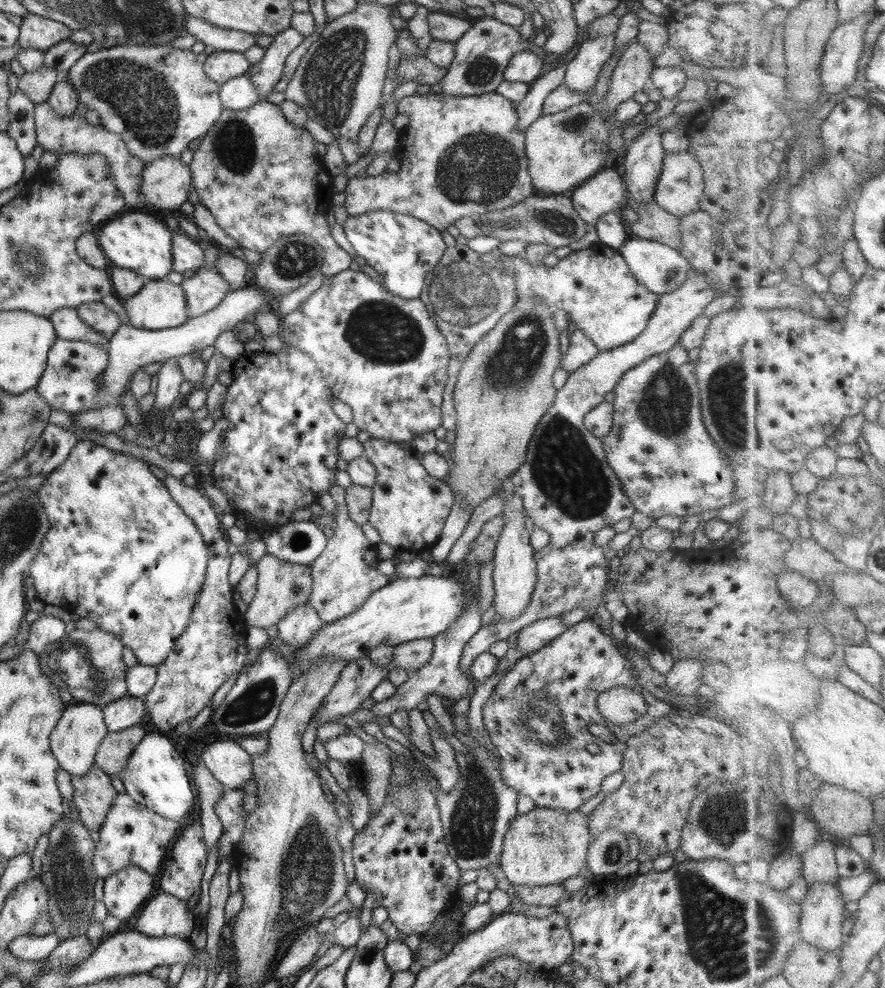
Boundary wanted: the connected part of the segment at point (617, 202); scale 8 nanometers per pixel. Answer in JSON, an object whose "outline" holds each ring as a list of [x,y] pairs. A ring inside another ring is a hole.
{"outline":[[[610,165],[602,168],[568,196],[578,216],[581,216],[588,226],[582,240],[568,245],[572,251],[582,250],[597,243],[599,236],[595,227],[596,221],[606,213],[619,212],[622,202],[629,199],[623,176]]]}

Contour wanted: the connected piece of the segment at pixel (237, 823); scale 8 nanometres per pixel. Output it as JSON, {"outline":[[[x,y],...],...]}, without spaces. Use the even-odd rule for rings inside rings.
{"outline":[[[248,787],[242,789],[224,788],[224,794],[216,804],[215,813],[223,824],[224,832],[219,838],[218,860],[234,854],[234,848],[244,832],[246,812],[244,812],[244,794]]]}

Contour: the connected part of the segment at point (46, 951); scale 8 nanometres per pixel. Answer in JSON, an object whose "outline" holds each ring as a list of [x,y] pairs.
{"outline":[[[56,933],[42,936],[22,935],[10,941],[7,948],[18,960],[36,962],[47,959],[58,944],[60,937]]]}

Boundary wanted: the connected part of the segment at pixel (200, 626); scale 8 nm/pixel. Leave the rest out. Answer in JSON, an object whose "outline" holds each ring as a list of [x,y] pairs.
{"outline":[[[167,473],[163,481],[172,498],[186,516],[194,521],[207,545],[209,557],[206,581],[192,609],[188,626],[176,640],[172,653],[163,664],[156,667],[156,682],[143,697],[148,707],[148,720],[152,721],[156,730],[171,736],[180,722],[196,717],[230,675],[242,671],[249,649],[245,637],[248,626],[234,603],[234,588],[228,579],[231,565],[230,540],[221,524],[221,513],[201,489],[190,487],[180,478]]]}

